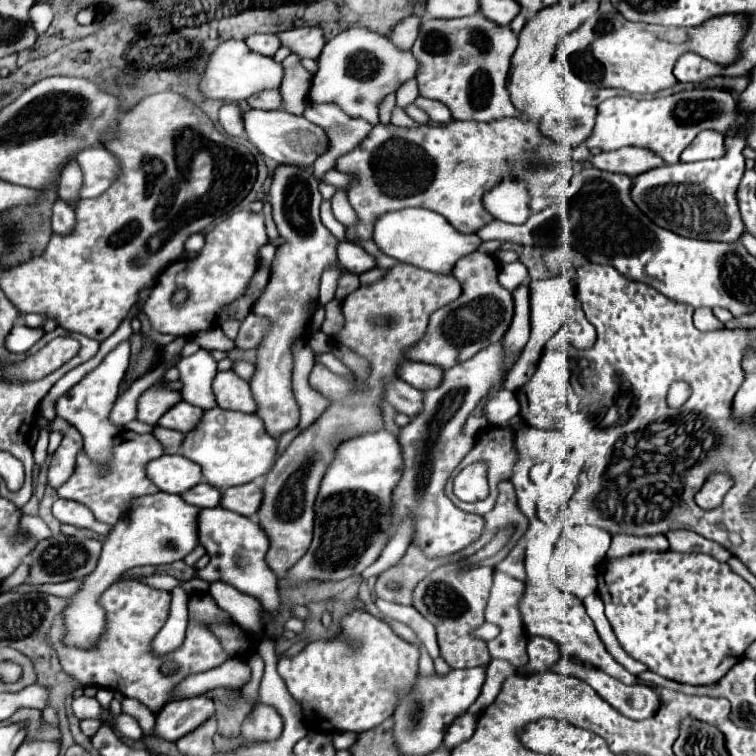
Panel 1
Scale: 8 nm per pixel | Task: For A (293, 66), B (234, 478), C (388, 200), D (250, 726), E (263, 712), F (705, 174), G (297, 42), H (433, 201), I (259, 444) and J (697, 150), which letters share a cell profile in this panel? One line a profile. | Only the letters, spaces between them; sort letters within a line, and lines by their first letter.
A
B I
C H
D E
F
G
J

